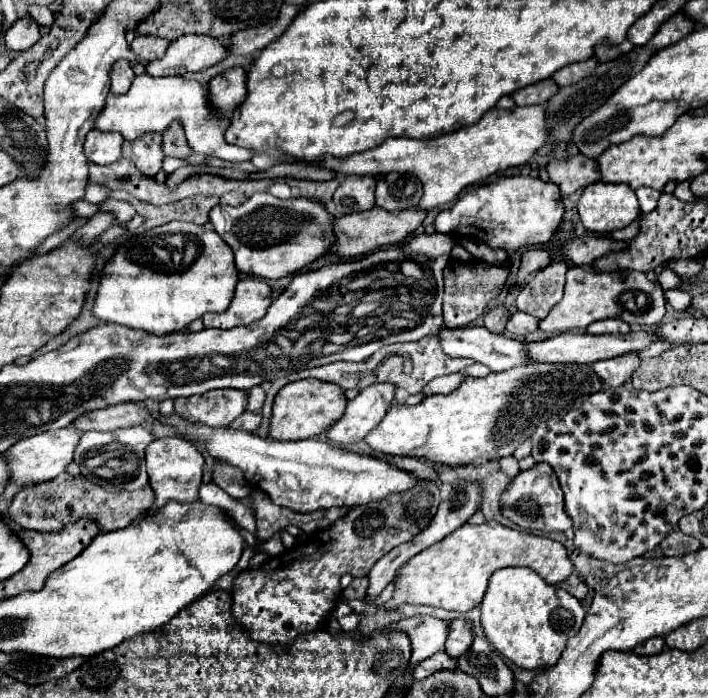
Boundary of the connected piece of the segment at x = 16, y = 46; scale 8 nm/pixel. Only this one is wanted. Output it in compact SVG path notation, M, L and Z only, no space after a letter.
M20 18L6 30L6 50L22 52L40 40L40 26L32 18Z

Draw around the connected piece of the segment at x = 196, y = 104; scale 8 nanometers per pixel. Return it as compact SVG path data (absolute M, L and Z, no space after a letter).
M148 74L136 76L126 94L112 94L112 92L108 94L106 106L98 114L94 128L102 132L118 132L126 142L134 142L150 132L164 134L172 122L180 122L180 126L186 132L186 140L196 154L216 156L226 162L246 162L254 156L252 150L228 144L224 140L224 132L228 130L232 118L218 116L218 110L210 102L208 86L196 80L186 80L182 76L164 76L164 78L152 78Z

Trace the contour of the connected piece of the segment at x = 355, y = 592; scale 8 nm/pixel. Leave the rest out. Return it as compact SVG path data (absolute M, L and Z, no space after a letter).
M362 576L362 578L354 578L350 582L350 586L342 592L342 596L344 596L344 600L350 600L350 598L364 600L366 590L368 590L368 576Z

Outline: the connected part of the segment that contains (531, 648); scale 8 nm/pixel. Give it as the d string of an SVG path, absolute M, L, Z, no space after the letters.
M532 568L496 570L490 576L480 610L488 642L516 666L526 670L554 666L566 648L566 640L580 630L586 614L580 600L564 588L544 582Z

